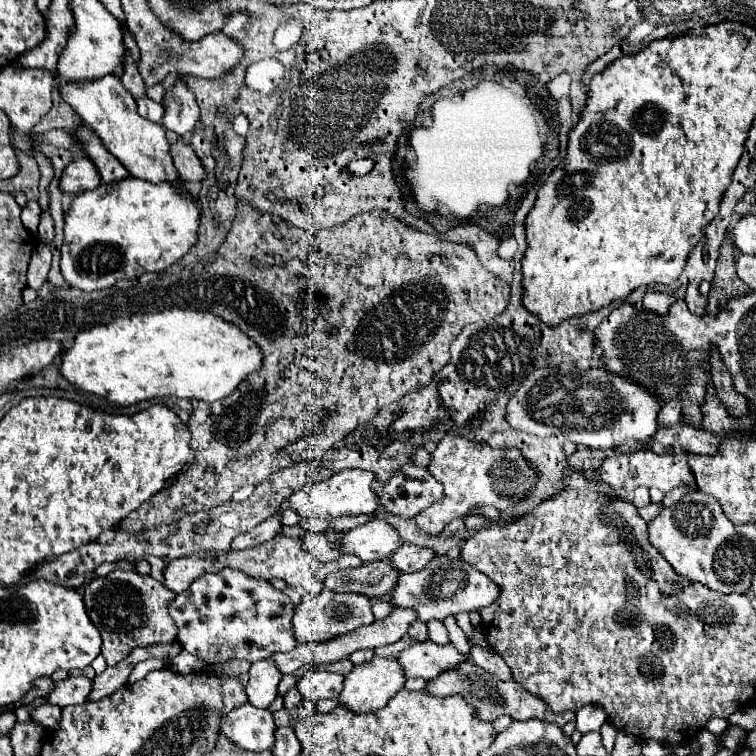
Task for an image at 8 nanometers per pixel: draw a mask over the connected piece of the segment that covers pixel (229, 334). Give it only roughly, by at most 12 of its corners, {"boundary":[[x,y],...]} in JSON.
{"boundary":[[217,314],[79,332],[61,374],[129,406],[215,402],[263,366]]}

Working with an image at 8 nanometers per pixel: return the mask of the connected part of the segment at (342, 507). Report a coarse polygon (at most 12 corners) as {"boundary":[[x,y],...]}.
{"boundary":[[345,470],[293,492],[301,518],[373,514],[375,474]]}

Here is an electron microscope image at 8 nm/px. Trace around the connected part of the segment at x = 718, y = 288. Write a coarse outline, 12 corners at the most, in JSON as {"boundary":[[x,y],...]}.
{"boundary":[[727,234],[719,246],[707,314],[747,292],[735,272],[735,244]]}

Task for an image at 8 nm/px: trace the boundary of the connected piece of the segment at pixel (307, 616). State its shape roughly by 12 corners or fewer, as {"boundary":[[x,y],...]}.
{"boundary":[[323,590],[295,608],[297,642],[325,642],[373,622],[363,594]]}

